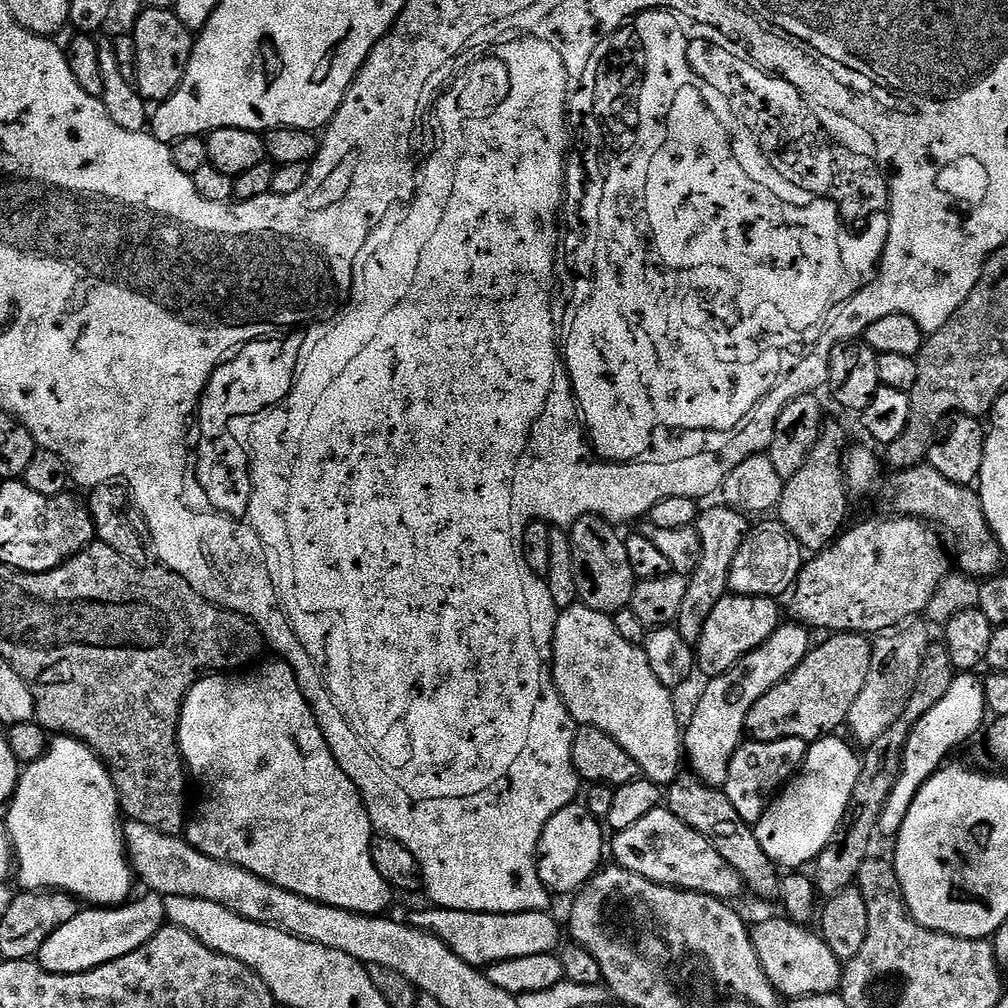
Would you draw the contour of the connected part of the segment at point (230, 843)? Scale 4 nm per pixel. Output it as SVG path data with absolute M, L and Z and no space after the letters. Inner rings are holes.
M265 659L251 670L244 670L239 674L209 674L189 690L188 697L184 700L180 711L180 725L176 731L176 744L180 747L180 756L184 760L184 767L189 777L195 783L197 780L198 783L204 784L204 797L201 798L196 813L193 816L191 813L186 824L186 839L202 854L250 870L250 874L274 886L282 886L302 898L310 898L314 902L334 906L338 910L350 910L358 913L359 916L379 916L387 913L388 903L391 902L392 896L394 897L394 892L382 878L382 874L374 870L372 861L374 829L364 800L360 797L360 792L354 786L352 779L344 773L342 766L338 766L318 726L316 715L312 713L312 707L309 706L308 699L304 697L304 691L298 686L294 670L285 660L271 659L268 661Z

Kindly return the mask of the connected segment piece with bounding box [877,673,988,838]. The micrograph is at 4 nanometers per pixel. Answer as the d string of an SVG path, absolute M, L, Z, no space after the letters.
M957 673L949 689L946 690L945 697L915 723L907 736L900 774L877 824L877 829L882 836L884 834L892 838L900 832L902 822L905 821L918 790L933 773L945 765L950 758L948 756L956 748L966 743L981 728L984 716L987 717L987 714L983 679L975 673Z

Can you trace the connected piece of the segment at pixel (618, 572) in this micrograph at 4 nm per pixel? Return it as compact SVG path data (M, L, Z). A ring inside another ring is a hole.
M598 515L583 516L575 520L570 526L570 539L572 542L572 557L574 558L574 586L576 599L585 604L590 610L620 614L632 603L632 595L637 586L634 570L630 570L630 558L626 558L625 537L619 536L617 529L608 521Z

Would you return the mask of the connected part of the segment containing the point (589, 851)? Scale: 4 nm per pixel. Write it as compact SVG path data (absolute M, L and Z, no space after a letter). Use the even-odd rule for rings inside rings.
M580 802L567 804L544 824L536 847L536 869L538 878L549 893L571 897L600 871L606 860L606 836L604 840L603 831L601 821L596 820L594 814L590 814L590 810Z

